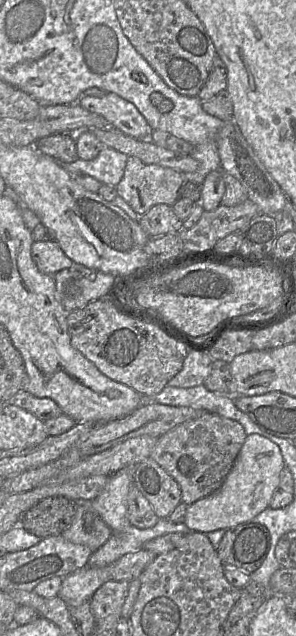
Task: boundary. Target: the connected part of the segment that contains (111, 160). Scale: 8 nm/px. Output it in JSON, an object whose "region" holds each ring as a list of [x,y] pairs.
{"region":[[[104,146],[92,160],[77,159],[60,165],[71,175],[88,175],[101,184],[116,187],[123,177],[128,156],[115,149]]]}

